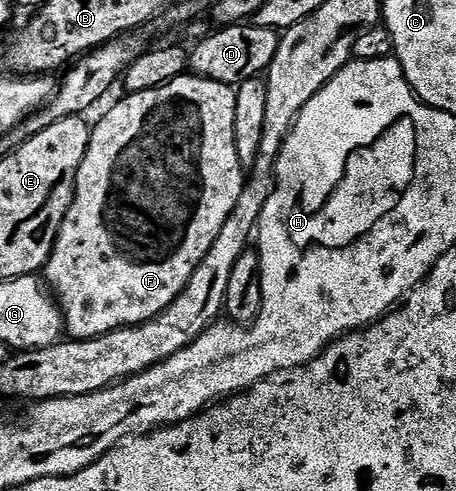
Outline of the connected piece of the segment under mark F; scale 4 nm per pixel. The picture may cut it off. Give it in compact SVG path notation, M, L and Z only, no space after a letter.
M184 75L155 89L127 93L124 98L124 101L117 102L99 122L94 122L85 159L81 159L81 167L77 171L75 198L61 223L61 231L45 266L45 281L53 290L57 304L63 311L66 332L72 338L81 341L87 341L90 337L100 337L115 329L126 329L128 325L143 325L167 310L187 286L201 259L205 259L205 255L213 247L221 227L225 227L225 219L229 219L233 207L237 207L237 199L241 199L241 191L245 184L245 166L237 155L233 127L233 119L237 119L237 99L232 86L212 81L209 77Z

